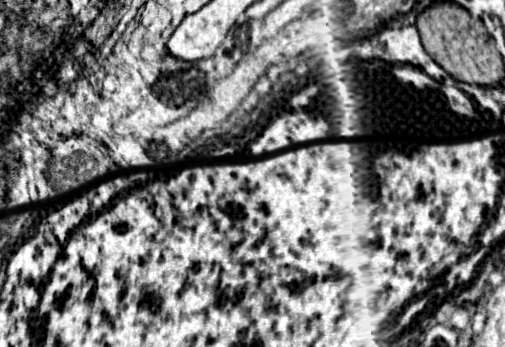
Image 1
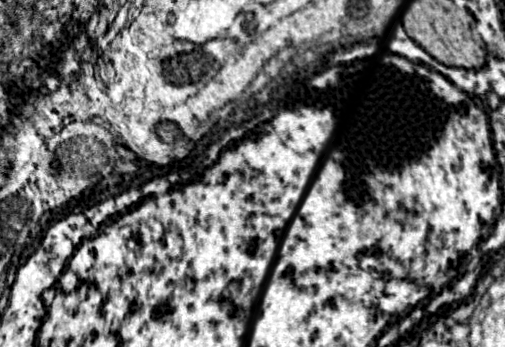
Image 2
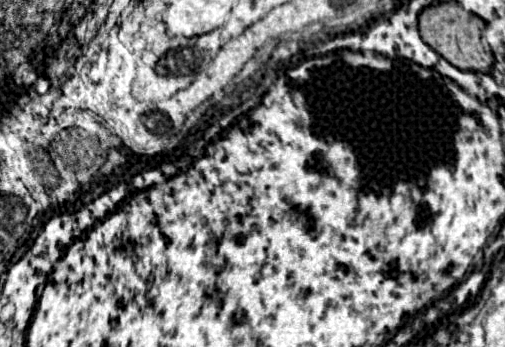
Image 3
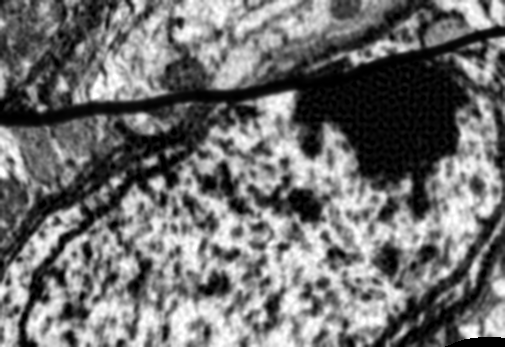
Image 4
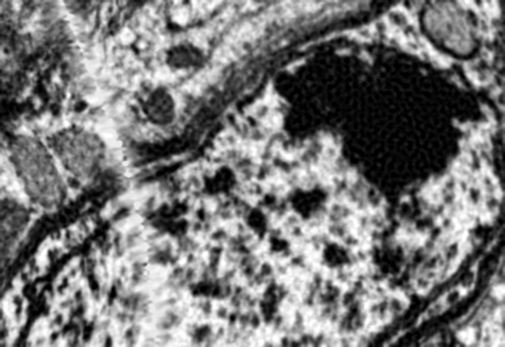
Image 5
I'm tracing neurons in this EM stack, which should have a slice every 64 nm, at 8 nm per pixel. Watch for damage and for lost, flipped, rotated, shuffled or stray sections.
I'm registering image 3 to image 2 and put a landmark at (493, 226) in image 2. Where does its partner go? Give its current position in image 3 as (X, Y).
(498, 229)

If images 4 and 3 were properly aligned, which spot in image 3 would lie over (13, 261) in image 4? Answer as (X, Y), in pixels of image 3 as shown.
(14, 271)

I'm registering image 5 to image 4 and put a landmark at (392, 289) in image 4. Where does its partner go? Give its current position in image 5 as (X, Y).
(391, 291)

